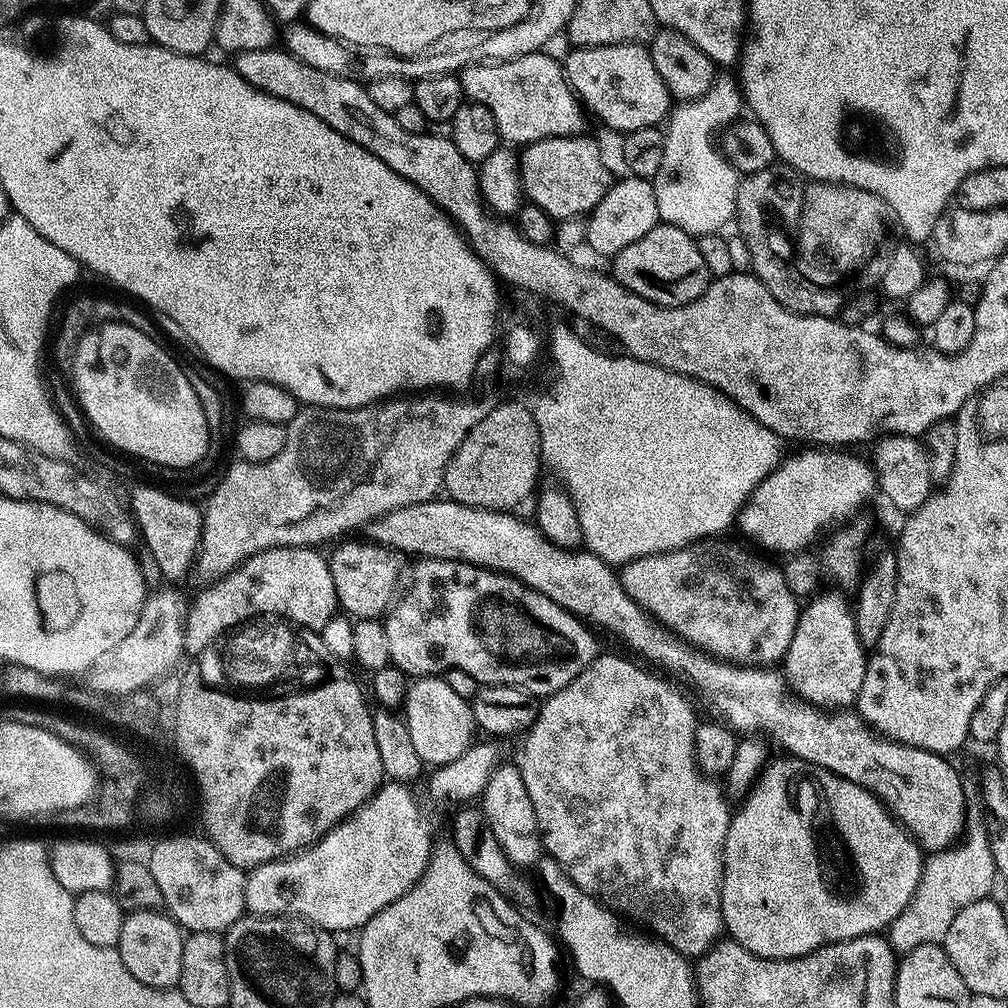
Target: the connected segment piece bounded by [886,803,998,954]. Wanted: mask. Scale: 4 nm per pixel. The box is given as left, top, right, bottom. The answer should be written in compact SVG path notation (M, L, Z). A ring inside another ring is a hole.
M969 803L963 835L952 847L933 852L925 859L914 898L910 898L906 910L902 910L902 914L898 914L898 918L894 918L892 925L886 929L886 939L892 945L892 951L903 954L914 950L914 946L943 945L950 922L958 918L958 910L966 910L970 902L989 899L991 892L988 891L997 880L985 813L979 803Z

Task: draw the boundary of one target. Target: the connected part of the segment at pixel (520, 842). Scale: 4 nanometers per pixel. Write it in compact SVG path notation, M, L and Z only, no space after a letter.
M504 762L497 767L496 773L484 787L482 811L487 831L492 832L494 838L498 838L498 846L513 866L521 870L531 864L533 867L539 861L542 845L538 822L530 806L530 794L526 794L526 782L522 782L522 774L515 763Z

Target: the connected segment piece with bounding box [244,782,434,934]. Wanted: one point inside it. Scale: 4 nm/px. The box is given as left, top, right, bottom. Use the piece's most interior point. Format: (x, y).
(376, 855)

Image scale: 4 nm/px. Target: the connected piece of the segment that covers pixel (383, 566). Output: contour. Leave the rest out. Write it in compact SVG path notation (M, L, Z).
M356 538L340 542L345 544L337 543L332 556L327 557L330 578L334 578L336 603L349 617L356 620L375 620L389 611L397 595L396 583L400 580L401 557L392 549L382 547L381 544L371 543L364 538L352 539Z

